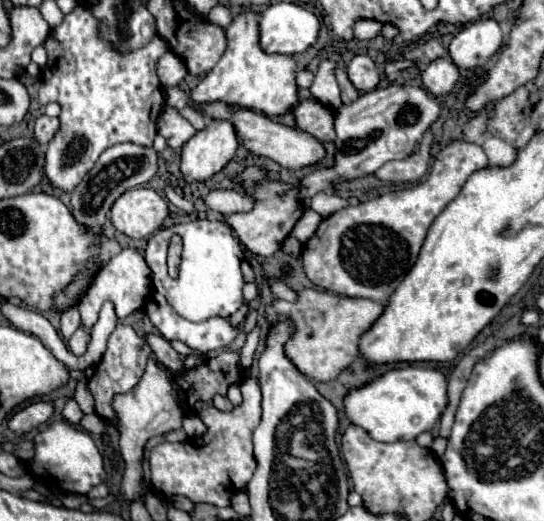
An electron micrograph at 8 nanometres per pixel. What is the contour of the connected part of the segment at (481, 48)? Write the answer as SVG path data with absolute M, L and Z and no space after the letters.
M482 18L460 30L450 42L450 58L462 70L478 70L500 50L504 34L494 18Z

